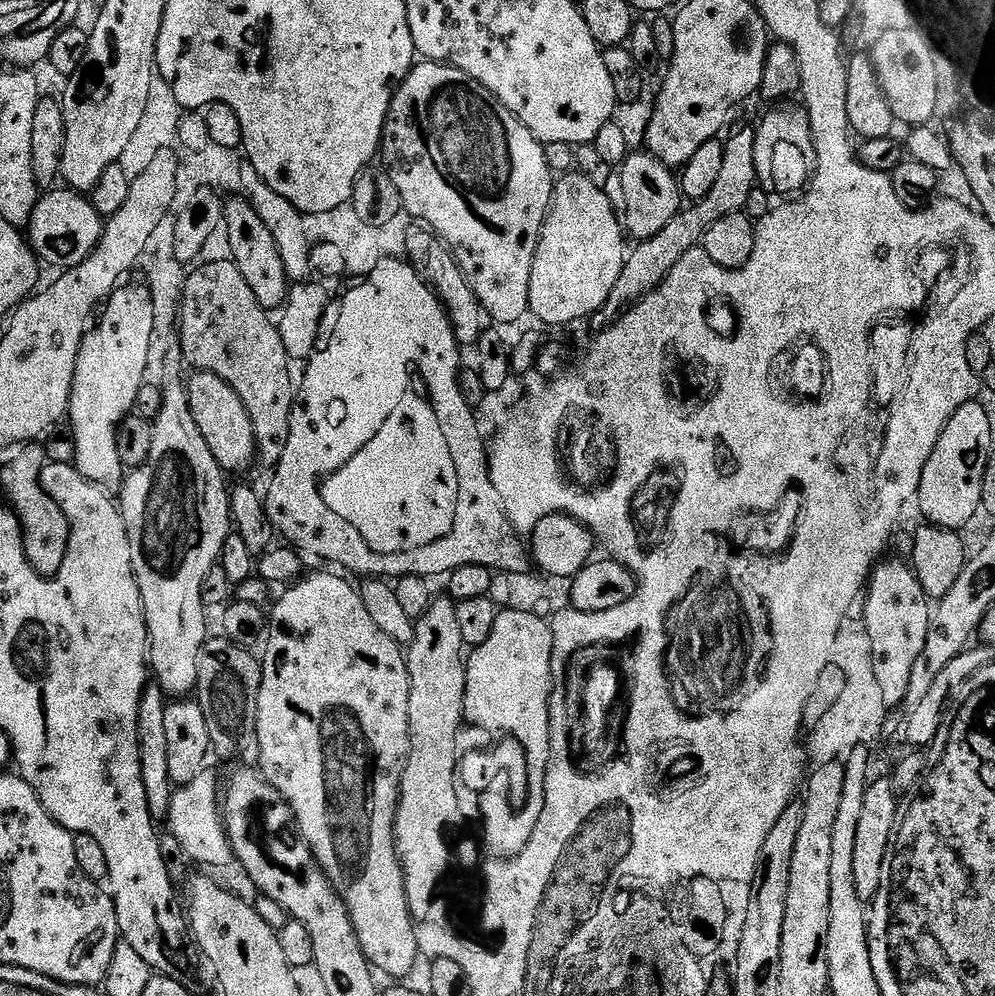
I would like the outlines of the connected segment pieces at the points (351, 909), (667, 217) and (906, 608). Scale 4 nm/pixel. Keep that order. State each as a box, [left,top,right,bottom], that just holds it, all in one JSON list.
[[254,572,421,976],[619,150,682,241],[862,560,934,706]]

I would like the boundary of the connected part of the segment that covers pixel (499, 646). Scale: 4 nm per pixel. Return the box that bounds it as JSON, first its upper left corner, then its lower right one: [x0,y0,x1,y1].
[464,606,554,858]

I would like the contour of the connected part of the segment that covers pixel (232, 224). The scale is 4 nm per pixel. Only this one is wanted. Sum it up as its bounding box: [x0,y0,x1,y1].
[223,198,290,310]

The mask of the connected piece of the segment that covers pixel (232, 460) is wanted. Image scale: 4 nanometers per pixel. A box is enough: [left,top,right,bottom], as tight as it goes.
[186,370,258,473]

